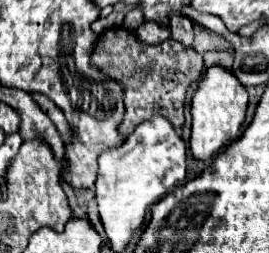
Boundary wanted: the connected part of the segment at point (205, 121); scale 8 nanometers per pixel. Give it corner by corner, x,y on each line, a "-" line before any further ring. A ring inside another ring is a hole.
213,65
207,69
205,79
199,83
199,89
193,95
191,103
191,155
197,161
209,161
219,149
227,147
241,135
241,123
245,121
247,111
247,91
231,75
231,71

